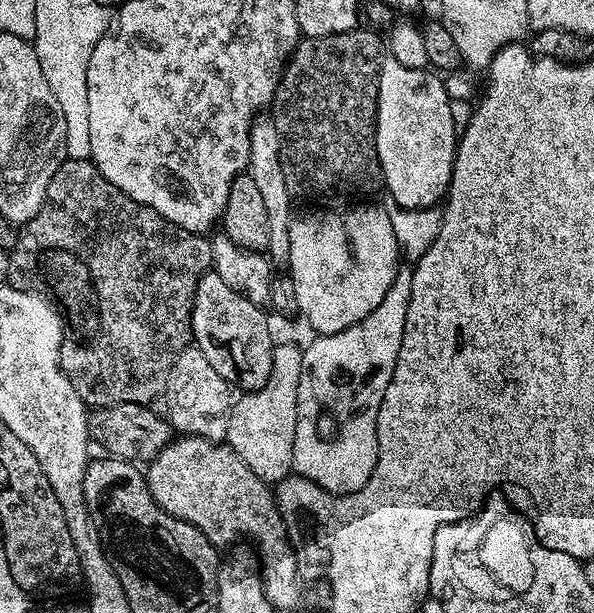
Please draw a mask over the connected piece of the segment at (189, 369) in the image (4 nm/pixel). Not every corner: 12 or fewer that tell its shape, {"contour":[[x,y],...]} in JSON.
{"contour":[[194,345],[164,406],[178,434],[224,442],[232,386]]}

